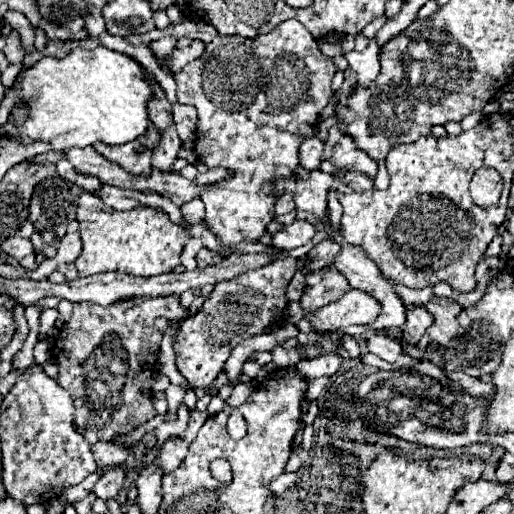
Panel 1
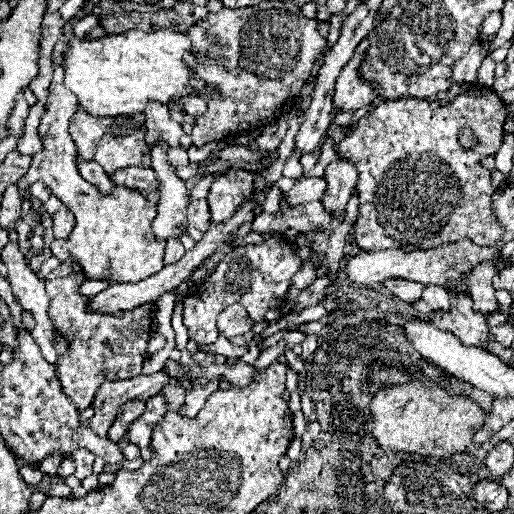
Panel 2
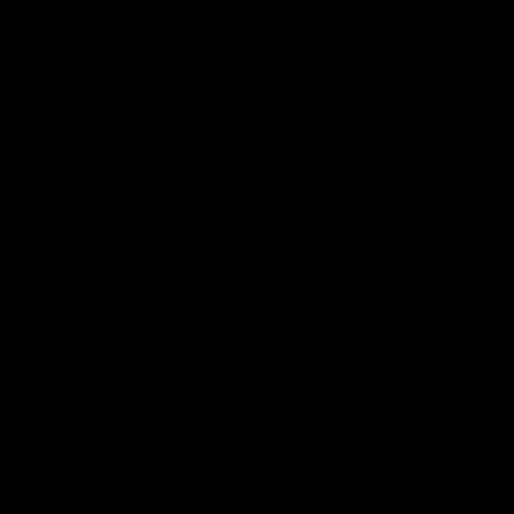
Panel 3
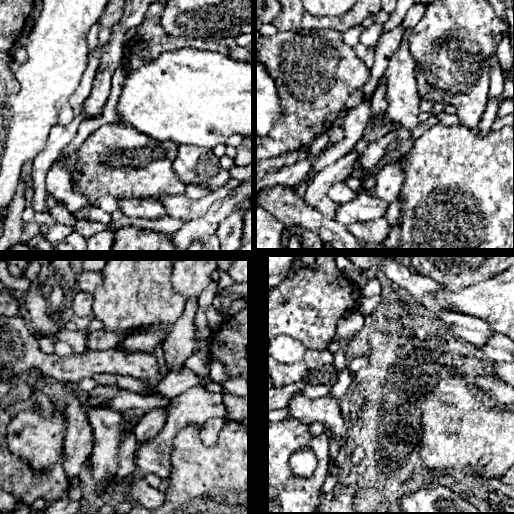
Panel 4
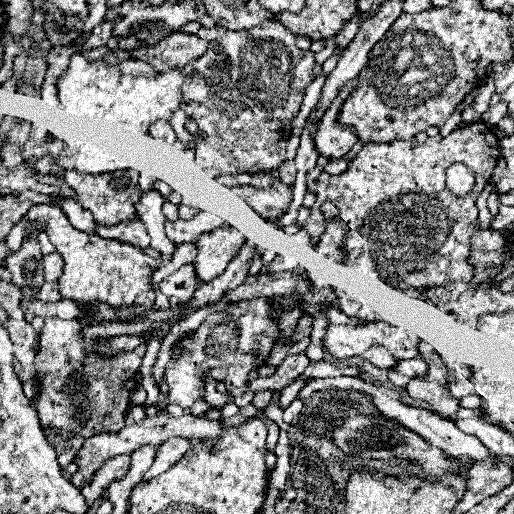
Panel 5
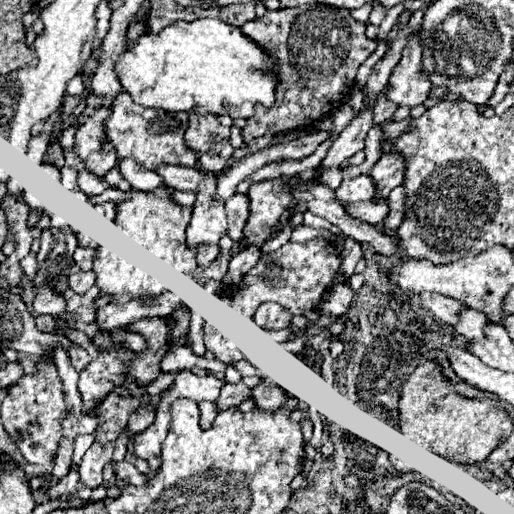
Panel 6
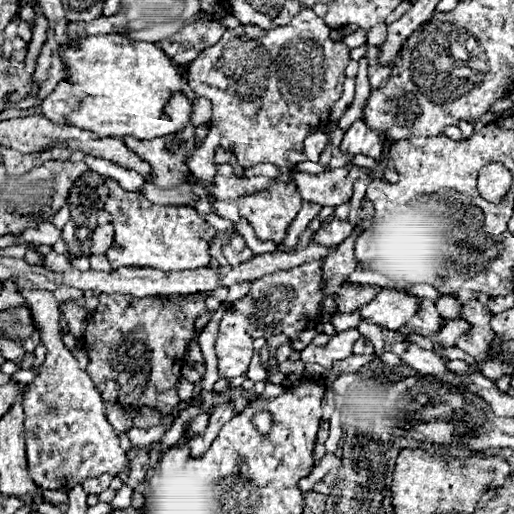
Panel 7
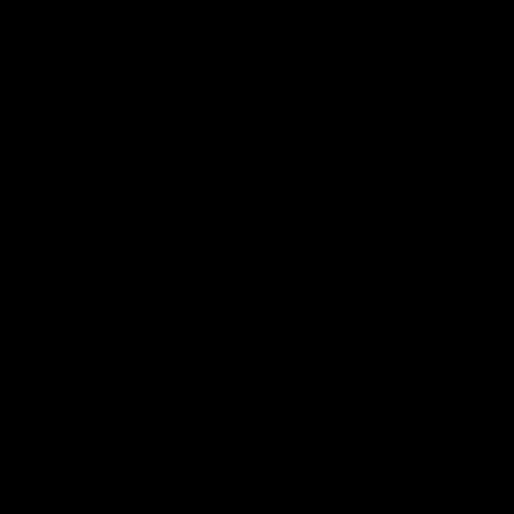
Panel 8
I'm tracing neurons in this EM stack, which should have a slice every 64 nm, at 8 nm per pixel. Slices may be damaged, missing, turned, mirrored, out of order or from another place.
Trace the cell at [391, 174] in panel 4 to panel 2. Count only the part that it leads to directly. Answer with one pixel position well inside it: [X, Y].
[340, 177]

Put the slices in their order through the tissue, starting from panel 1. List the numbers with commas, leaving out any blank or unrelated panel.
1, 7, 5, 2, 6, 4

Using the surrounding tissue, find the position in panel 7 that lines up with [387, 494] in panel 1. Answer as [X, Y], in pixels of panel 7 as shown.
[408, 497]

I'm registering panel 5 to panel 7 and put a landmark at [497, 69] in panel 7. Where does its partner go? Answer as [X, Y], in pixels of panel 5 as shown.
[462, 72]

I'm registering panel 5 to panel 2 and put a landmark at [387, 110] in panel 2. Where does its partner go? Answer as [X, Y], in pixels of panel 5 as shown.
[379, 148]

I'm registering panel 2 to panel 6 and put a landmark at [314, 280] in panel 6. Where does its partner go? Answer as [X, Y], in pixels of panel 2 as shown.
[280, 279]

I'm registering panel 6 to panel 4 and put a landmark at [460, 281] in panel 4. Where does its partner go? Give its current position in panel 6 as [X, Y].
[452, 257]

